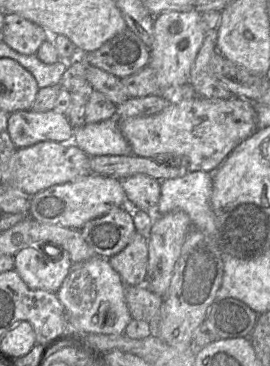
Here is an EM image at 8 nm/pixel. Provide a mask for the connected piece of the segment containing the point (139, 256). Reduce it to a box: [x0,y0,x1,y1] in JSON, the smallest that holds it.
[108,232,148,286]

